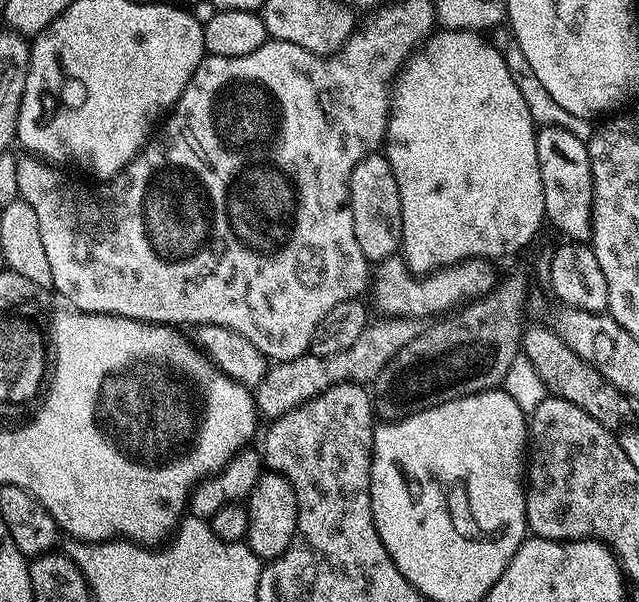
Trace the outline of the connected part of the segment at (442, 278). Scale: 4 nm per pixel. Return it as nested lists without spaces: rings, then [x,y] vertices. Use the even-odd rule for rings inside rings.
[[[394,255],[376,266],[371,293],[373,289],[373,297],[384,316],[433,319],[456,310],[462,303],[468,303],[490,292],[494,288],[495,277],[493,279],[493,269],[489,265],[492,264],[488,260],[474,259],[460,261],[457,265],[446,265],[432,273],[414,275],[404,260]]]

